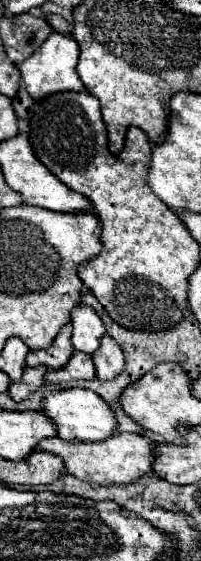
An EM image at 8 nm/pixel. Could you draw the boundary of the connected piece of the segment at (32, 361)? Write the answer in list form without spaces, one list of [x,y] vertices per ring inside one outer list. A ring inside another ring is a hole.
[[[65,324],[63,330],[57,334],[57,338],[55,338],[55,342],[53,342],[51,348],[29,352],[27,354],[27,366],[37,368],[37,366],[45,364],[51,370],[63,368],[69,362],[71,354],[75,352],[73,350],[73,344],[71,344],[71,330],[73,330],[73,326],[71,324]]]

